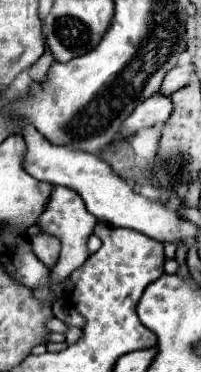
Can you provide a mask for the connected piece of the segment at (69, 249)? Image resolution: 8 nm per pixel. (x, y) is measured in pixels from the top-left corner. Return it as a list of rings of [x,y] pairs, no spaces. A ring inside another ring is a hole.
[[[54,186],[52,188],[52,194],[44,206],[44,212],[40,214],[38,218],[38,226],[42,228],[42,232],[46,234],[52,234],[54,238],[60,240],[60,256],[58,256],[58,262],[54,264],[54,268],[50,270],[50,280],[52,284],[56,282],[64,282],[72,270],[76,270],[78,266],[82,266],[86,262],[86,258],[90,256],[88,250],[86,250],[86,242],[88,242],[88,236],[92,234],[94,226],[96,226],[96,218],[92,214],[88,214],[82,198],[68,190],[68,188],[60,188],[60,186]]]

